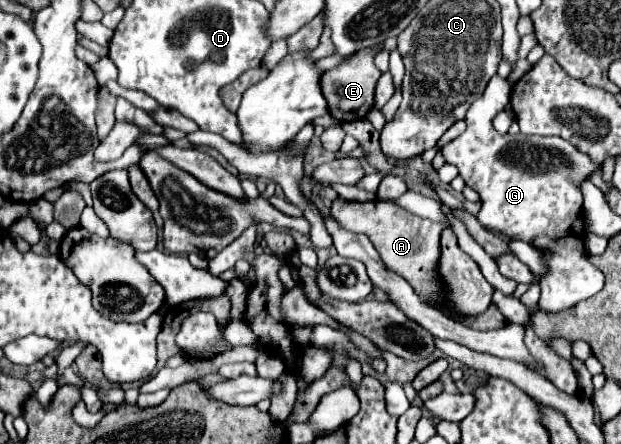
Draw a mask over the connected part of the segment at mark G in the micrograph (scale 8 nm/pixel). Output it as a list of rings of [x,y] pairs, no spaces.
[[[493,75],[485,93],[469,107],[465,115],[467,129],[441,147],[441,155],[445,163],[455,165],[459,169],[459,175],[463,177],[465,185],[475,189],[481,197],[481,211],[477,215],[479,223],[487,227],[489,231],[499,231],[501,235],[509,239],[521,239],[529,245],[533,245],[545,263],[545,275],[539,279],[541,297],[539,307],[541,311],[561,311],[567,307],[573,307],[575,303],[595,295],[603,289],[603,273],[589,261],[589,253],[585,247],[585,219],[583,219],[583,193],[581,183],[589,179],[595,171],[601,169],[595,161],[591,161],[589,155],[577,151],[577,147],[569,145],[569,141],[559,137],[543,137],[543,135],[499,135],[493,129],[493,117],[503,111],[505,103],[509,103],[511,85],[501,75]]]

